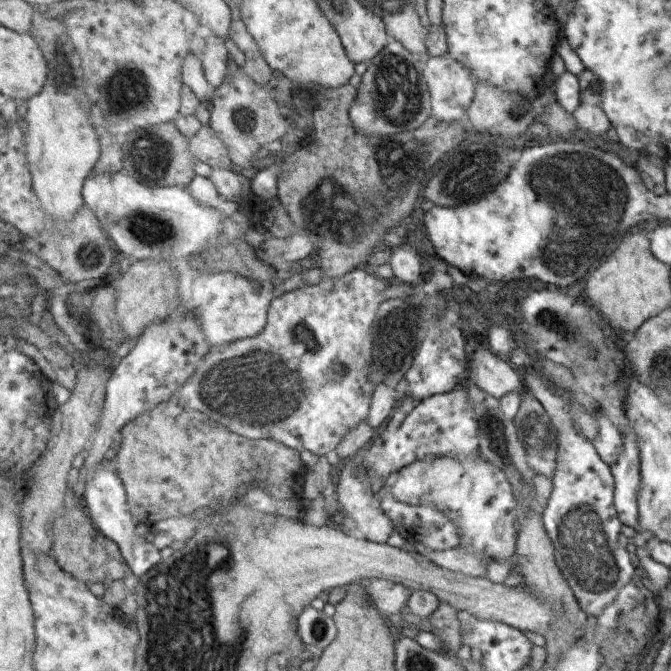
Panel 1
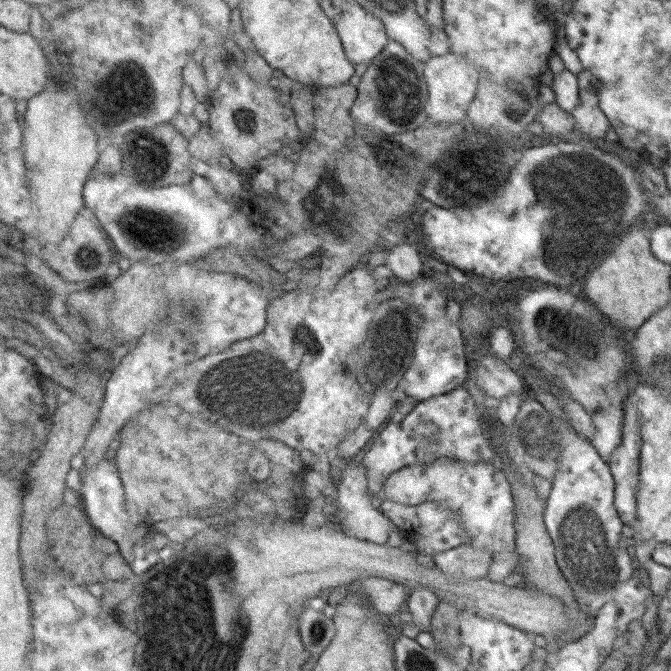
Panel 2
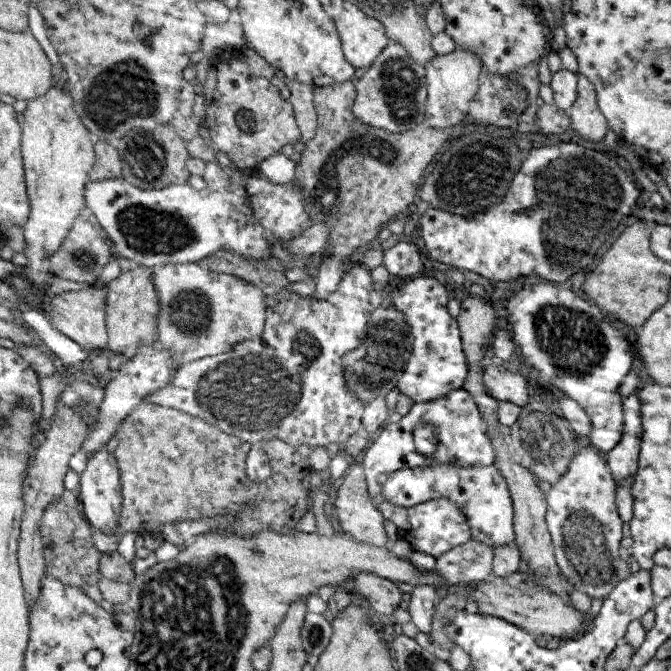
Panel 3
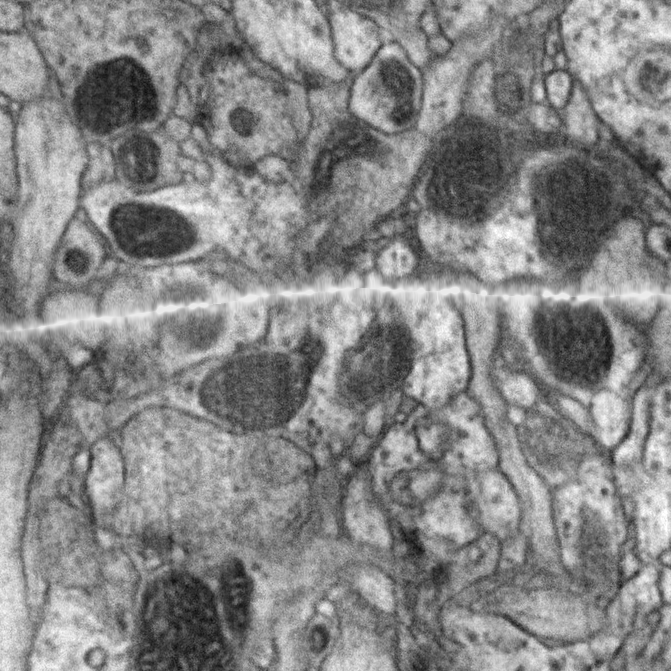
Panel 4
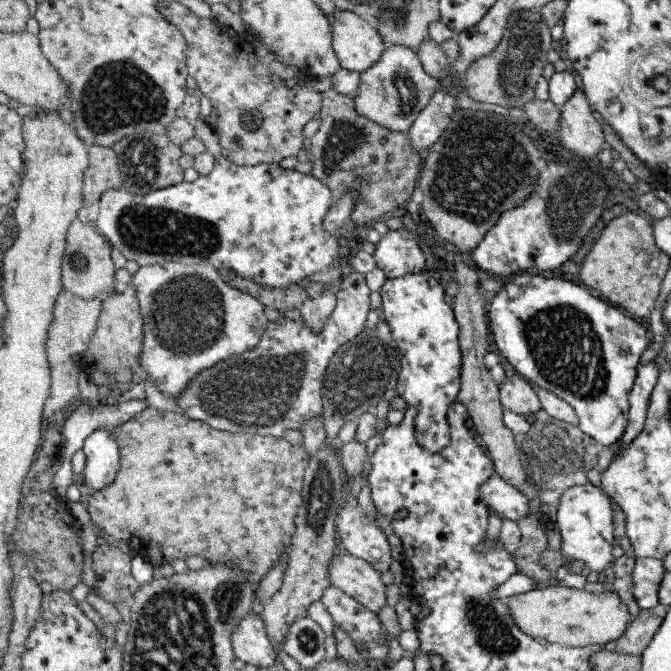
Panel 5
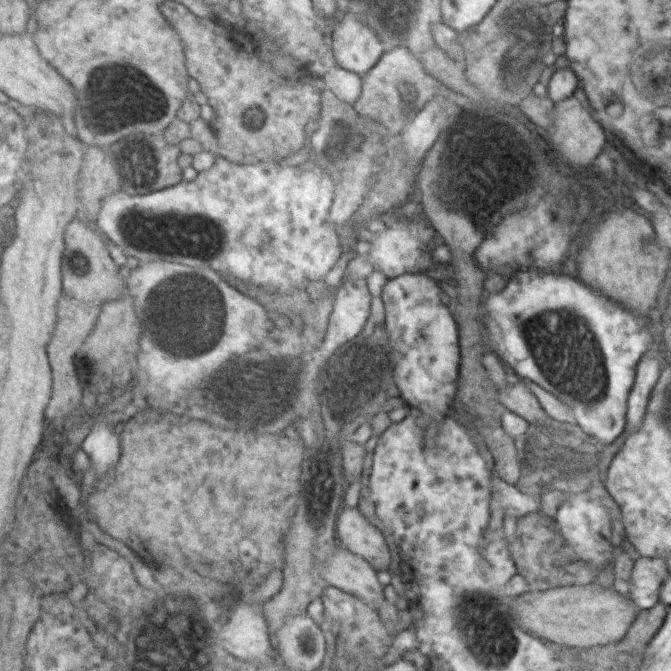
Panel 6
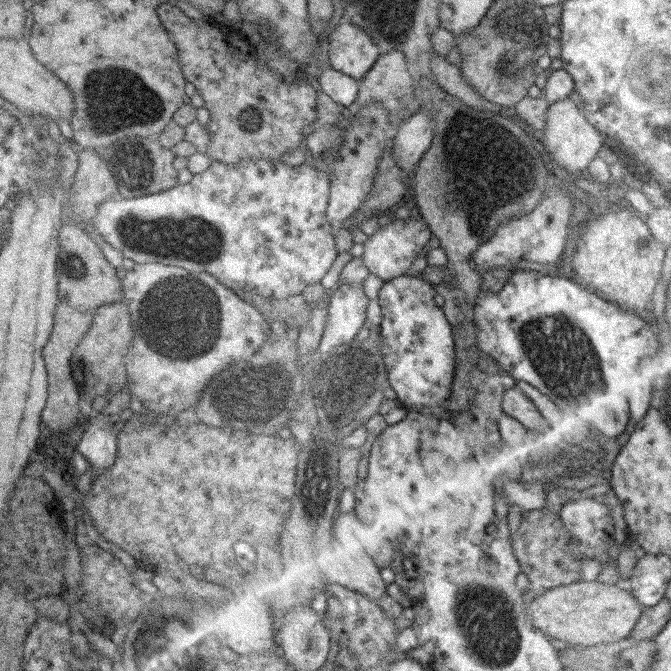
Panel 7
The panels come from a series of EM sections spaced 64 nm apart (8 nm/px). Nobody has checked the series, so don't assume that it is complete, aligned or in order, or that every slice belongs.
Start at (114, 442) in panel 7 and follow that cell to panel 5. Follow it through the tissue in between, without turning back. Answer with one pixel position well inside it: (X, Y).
(103, 451)

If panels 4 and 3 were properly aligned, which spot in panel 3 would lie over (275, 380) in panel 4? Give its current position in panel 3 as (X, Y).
(270, 380)

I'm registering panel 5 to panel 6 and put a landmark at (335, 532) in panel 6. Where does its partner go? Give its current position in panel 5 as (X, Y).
(335, 532)

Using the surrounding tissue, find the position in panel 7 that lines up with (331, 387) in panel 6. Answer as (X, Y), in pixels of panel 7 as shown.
(327, 390)

